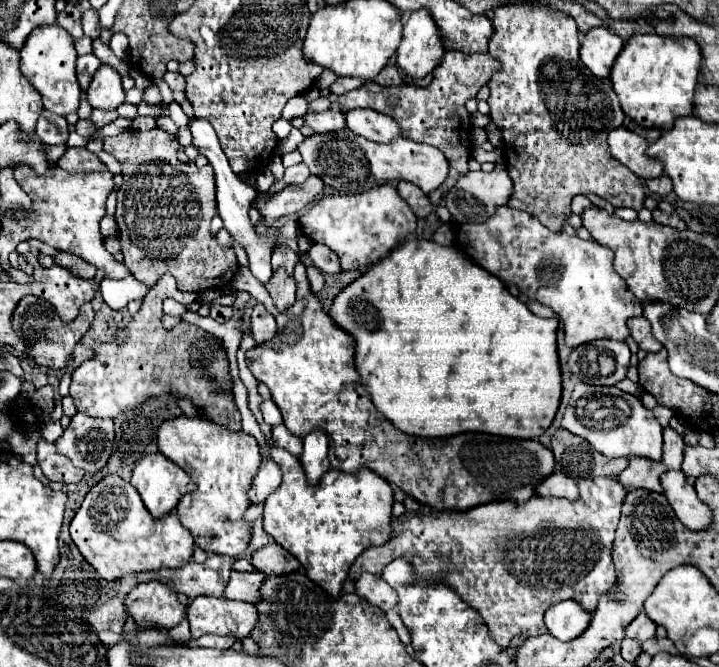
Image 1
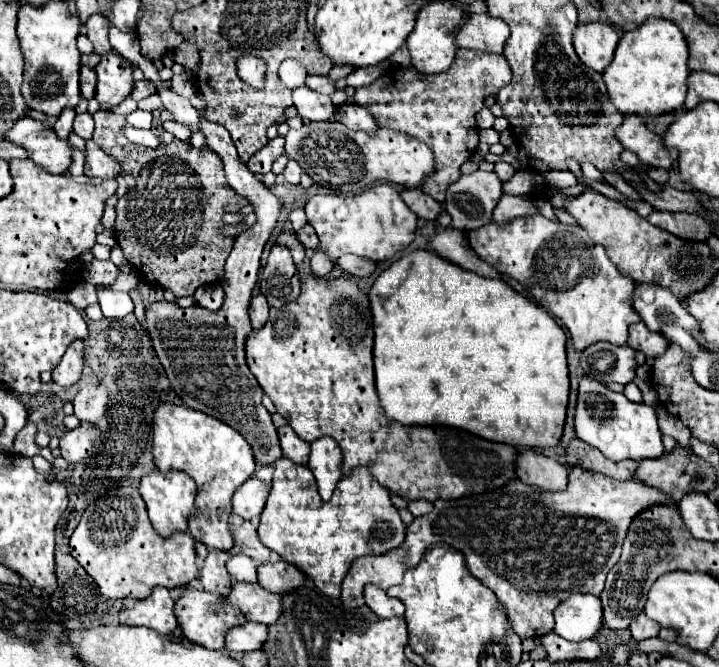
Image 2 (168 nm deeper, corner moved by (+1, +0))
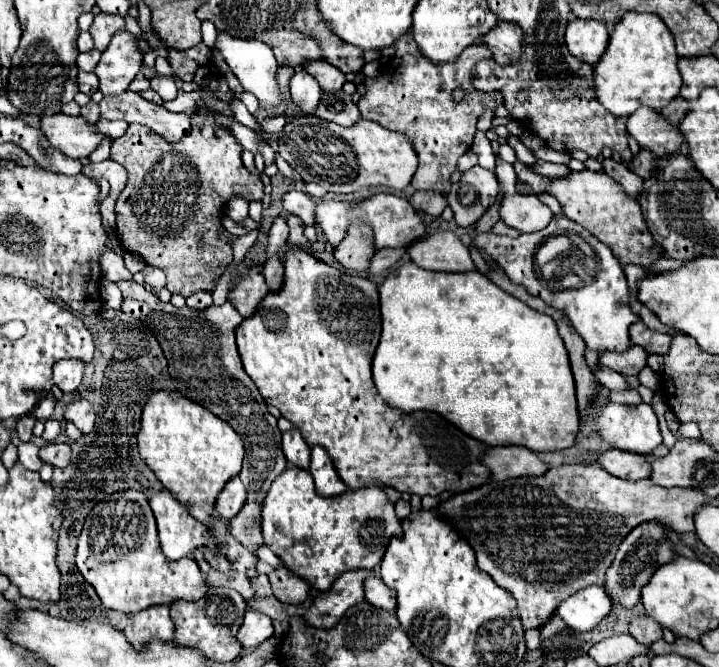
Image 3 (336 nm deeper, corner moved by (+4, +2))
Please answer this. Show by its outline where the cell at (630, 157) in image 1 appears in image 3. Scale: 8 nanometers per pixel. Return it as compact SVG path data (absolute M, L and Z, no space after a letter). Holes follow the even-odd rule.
M637 108L627 118L627 132L637 140L643 150L653 152L657 158L677 154L683 144L683 134L671 126L659 112L651 108Z

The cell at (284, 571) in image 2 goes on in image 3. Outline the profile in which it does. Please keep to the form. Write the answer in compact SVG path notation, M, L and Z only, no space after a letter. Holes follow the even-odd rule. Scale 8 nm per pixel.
M279 566L269 574L269 582L273 588L273 594L287 604L301 604L307 598L309 592L309 584L299 578L297 574L293 574L289 568Z

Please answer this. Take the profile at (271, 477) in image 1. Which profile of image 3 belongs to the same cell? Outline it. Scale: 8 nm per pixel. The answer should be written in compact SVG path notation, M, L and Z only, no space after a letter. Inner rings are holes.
M235 476L225 484L221 494L217 496L215 510L221 518L231 520L233 516L237 516L241 512L241 506L245 504L245 498L247 498L247 490L245 490L243 482Z

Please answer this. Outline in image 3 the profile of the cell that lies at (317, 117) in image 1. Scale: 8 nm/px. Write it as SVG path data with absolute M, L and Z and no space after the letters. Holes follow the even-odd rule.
M299 70L291 78L291 98L305 114L313 114L313 110L321 102L321 88L315 78L311 78L305 70Z

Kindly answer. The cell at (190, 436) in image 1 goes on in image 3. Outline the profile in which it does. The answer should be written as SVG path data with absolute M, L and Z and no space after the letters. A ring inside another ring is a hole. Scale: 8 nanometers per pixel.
M155 392L143 408L139 430L139 454L167 490L171 490L181 502L191 502L195 518L199 518L203 524L211 524L219 490L233 476L239 474L245 448L239 434L233 432L233 428L227 422L223 422L203 406L197 406L191 400L181 398L177 392Z

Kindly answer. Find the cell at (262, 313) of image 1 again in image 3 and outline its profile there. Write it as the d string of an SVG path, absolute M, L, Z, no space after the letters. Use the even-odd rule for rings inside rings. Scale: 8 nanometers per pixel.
M251 268L247 270L237 284L229 292L229 300L237 308L237 312L243 318L251 318L259 306L259 302L269 294L265 278L261 274L261 268Z

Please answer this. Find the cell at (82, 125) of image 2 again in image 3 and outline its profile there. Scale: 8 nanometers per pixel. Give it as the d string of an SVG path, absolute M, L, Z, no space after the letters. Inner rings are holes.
M89 102L89 104L85 104L85 106L81 108L81 116L85 118L85 122L89 122L89 124L95 124L95 122L99 120L99 108L97 108L97 104L95 104L95 102Z

